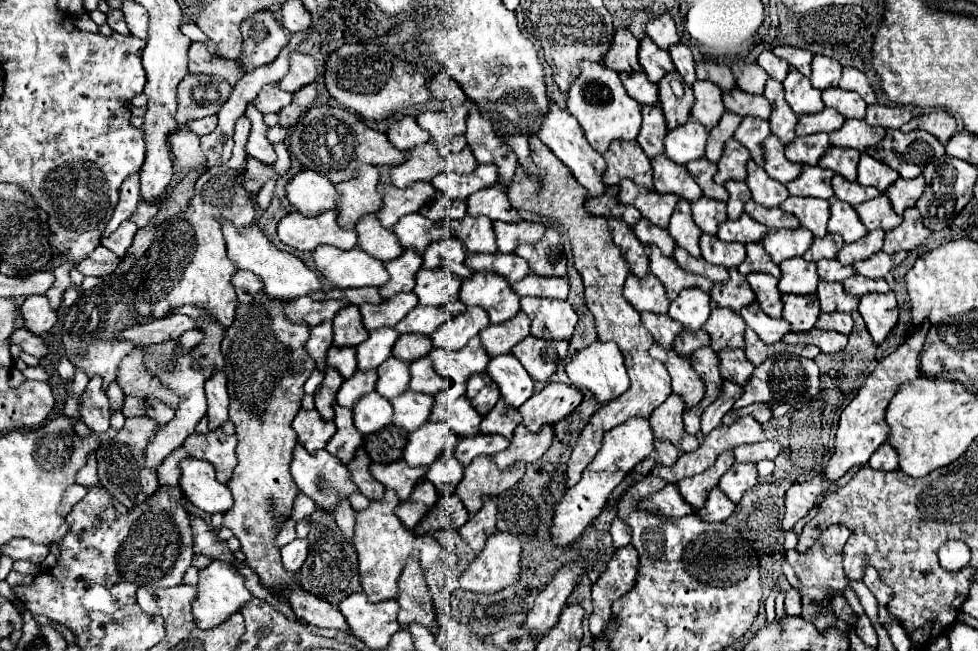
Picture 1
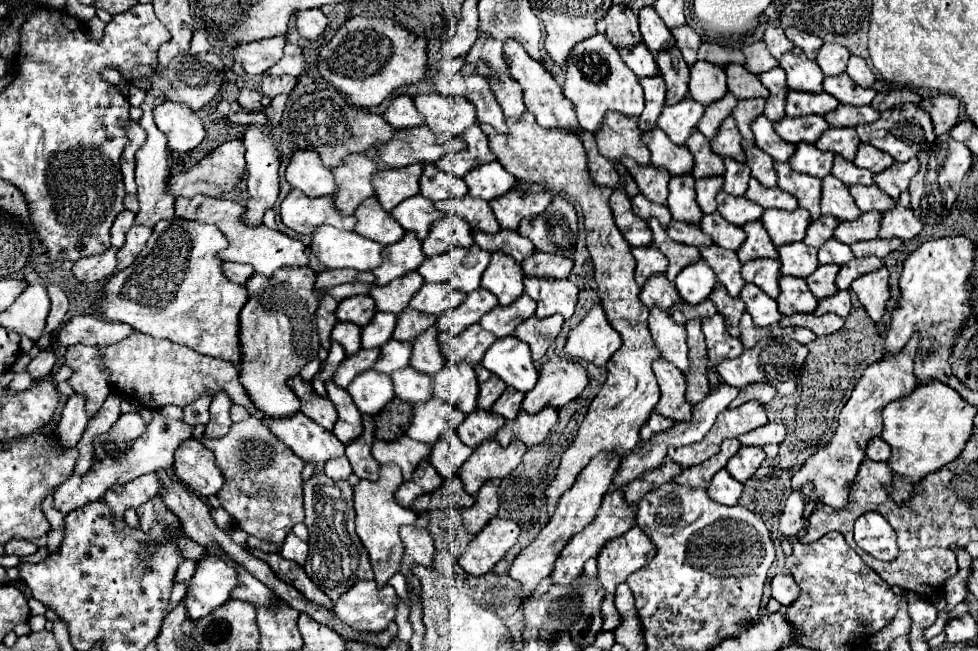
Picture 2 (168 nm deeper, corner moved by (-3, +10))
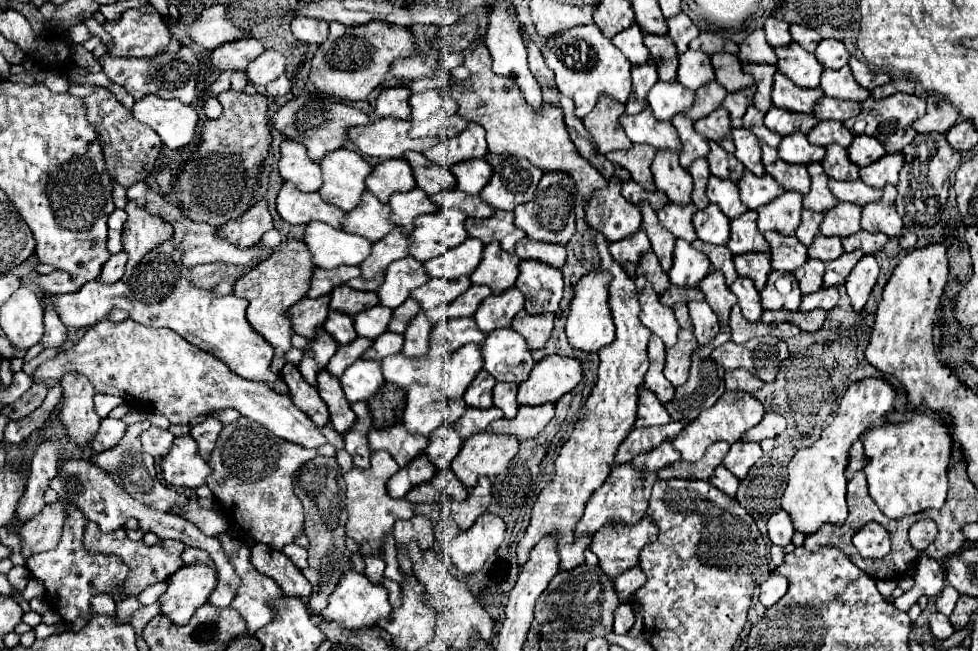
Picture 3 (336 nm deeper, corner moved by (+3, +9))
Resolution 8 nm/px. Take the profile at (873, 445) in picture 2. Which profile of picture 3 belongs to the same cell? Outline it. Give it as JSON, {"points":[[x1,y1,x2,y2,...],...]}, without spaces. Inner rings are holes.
{"points":[[854,441,854,445,850,447,850,457,848,457,848,471,850,473,856,473,860,471,864,465,866,465,866,457,864,457,864,447,862,447,862,441]]}

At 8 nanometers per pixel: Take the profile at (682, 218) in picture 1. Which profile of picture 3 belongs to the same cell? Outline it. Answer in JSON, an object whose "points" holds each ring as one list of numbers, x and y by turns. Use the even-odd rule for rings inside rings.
{"points":[[658,149,652,161,652,173,656,179,656,187,668,195,674,203,690,203,692,193,692,177,678,163,678,153,670,149]]}

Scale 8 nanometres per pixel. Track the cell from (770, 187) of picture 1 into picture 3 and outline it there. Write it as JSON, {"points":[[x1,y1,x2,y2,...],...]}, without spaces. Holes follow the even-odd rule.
{"points":[[732,129,732,137,736,143,734,157,752,173,764,175,764,165,760,161,760,141,748,129]]}

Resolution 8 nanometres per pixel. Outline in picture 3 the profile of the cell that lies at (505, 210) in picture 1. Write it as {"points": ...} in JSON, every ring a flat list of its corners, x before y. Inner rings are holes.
{"points":[[474,159,474,161,462,161,462,165,454,165,452,173,456,177,456,187,460,191,478,195,490,181,492,167,484,159]]}

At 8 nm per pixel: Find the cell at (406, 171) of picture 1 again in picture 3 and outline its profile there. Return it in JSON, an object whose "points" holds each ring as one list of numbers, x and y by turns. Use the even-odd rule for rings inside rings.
{"points":[[382,117,368,125,356,125,348,129,348,139,358,147,362,155,378,157,378,159,400,159,406,151,424,153,428,147,436,143,432,137,412,139,408,135,410,121,402,121,396,117]]}

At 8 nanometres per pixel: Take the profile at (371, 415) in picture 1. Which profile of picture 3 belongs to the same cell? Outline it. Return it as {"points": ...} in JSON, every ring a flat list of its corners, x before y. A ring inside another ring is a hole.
{"points":[[372,359,354,361,340,377,340,383,350,403,370,399,384,383,380,361,372,361]]}

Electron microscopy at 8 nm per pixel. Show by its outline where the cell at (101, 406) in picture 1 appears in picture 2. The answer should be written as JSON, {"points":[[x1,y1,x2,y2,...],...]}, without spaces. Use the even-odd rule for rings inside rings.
{"points":[[72,394,62,410,62,418,60,418,56,436,60,436,60,440,64,440,64,444,68,444,68,448,72,444,78,444,78,440,82,438,90,418,92,418,84,406,86,406,86,398,80,394]]}

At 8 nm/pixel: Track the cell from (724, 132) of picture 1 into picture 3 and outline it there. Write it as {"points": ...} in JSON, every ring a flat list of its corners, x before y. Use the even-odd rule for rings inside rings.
{"points":[[710,81,710,83,702,85,700,89,696,89,694,103,686,111,686,117,690,117,692,121,698,121,700,117,706,117,708,113,712,113,714,109,718,109,722,105,726,93,728,91,722,89,722,85,718,85,716,81]]}

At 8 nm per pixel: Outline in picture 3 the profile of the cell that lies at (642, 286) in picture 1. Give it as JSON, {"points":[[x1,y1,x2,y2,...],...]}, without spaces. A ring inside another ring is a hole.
{"points":[[638,229,638,233,634,233,634,235,630,235,622,241,614,241,614,243,608,245,608,251,610,251,612,259,622,265,622,269,626,271,626,275,630,279,636,277,638,259,648,249,650,249,650,241,648,241,648,237,642,229]]}

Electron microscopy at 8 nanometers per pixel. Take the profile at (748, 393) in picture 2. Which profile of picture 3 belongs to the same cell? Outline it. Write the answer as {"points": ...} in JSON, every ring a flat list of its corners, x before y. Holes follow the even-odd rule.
{"points":[[732,369,726,373,726,389,728,391,746,391,746,393,756,393,764,383,754,377,750,371,746,369]]}

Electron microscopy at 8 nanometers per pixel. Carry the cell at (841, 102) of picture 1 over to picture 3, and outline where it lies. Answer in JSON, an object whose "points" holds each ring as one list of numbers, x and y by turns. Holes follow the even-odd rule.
{"points":[[848,65,842,67,842,69,838,69,838,71,834,71,834,69,824,69,820,87,824,89,824,93,826,93,828,97,850,99,850,101,858,101,858,103,864,101,864,99,870,95,870,91,862,89,862,87,854,81,852,71,850,71]]}

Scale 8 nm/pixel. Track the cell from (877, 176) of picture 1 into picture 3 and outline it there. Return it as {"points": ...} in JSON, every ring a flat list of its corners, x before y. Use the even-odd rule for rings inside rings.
{"points":[[862,135,862,137,854,137,852,145,848,147,848,155,850,159,858,165,858,167,866,167,874,161,878,161,884,155,884,147,882,143,878,143,874,137]]}

